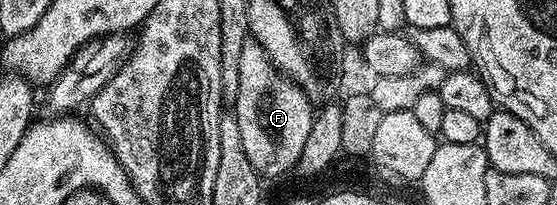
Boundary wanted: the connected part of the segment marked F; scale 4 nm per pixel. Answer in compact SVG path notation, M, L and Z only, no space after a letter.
M247 39L243 43L243 56L239 58L239 95L235 102L235 116L239 123L239 135L243 138L243 151L247 151L251 167L255 167L262 178L269 179L283 176L292 165L294 168L300 162L303 143L307 143L307 135L311 135L315 106L298 85L274 67L272 59L258 41Z

